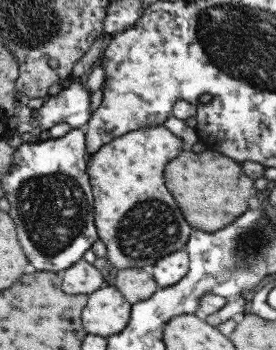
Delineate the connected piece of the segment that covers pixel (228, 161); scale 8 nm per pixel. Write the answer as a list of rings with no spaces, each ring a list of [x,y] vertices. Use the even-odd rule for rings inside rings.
[[[206,150],[200,153],[194,151],[181,151],[179,156],[170,160],[164,168],[164,179],[169,193],[177,200],[183,210],[183,216],[191,228],[203,232],[215,232],[231,224],[243,212],[248,212],[249,200],[256,197],[259,192],[255,189],[254,180],[241,170],[241,163],[217,151]]]

